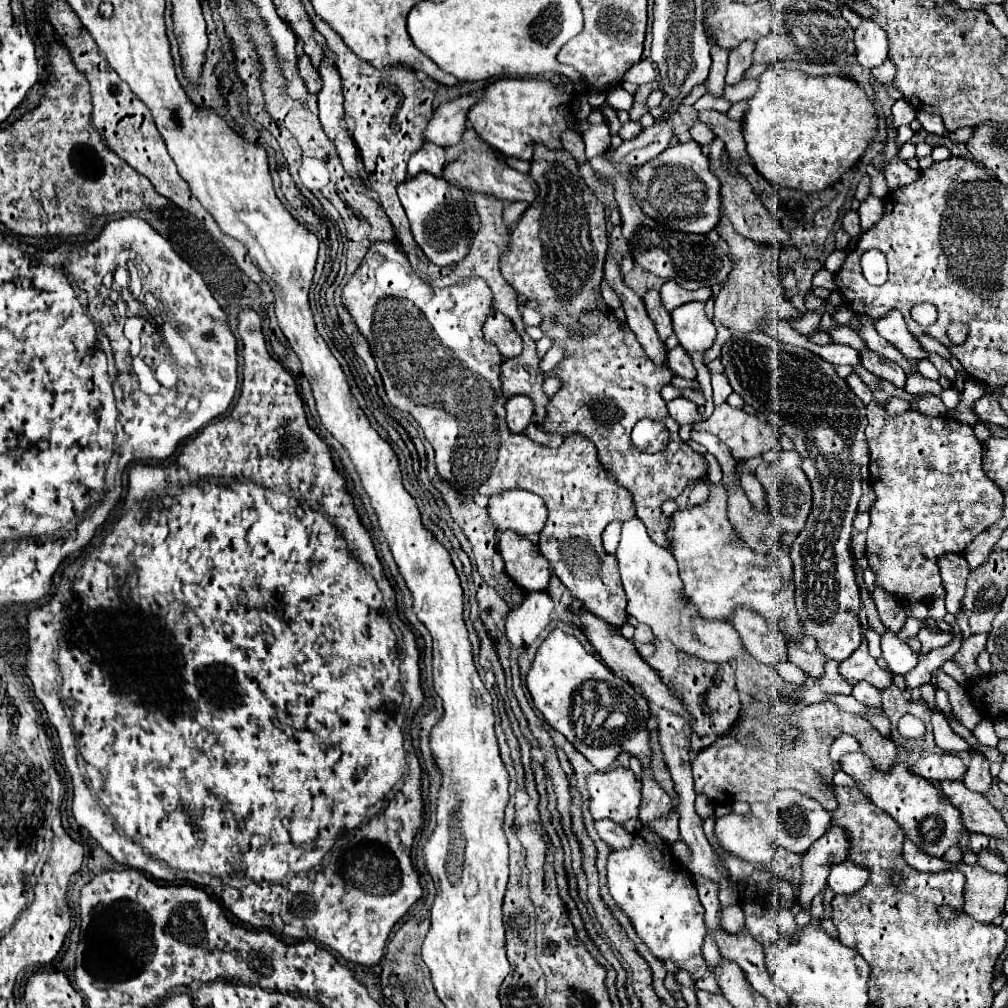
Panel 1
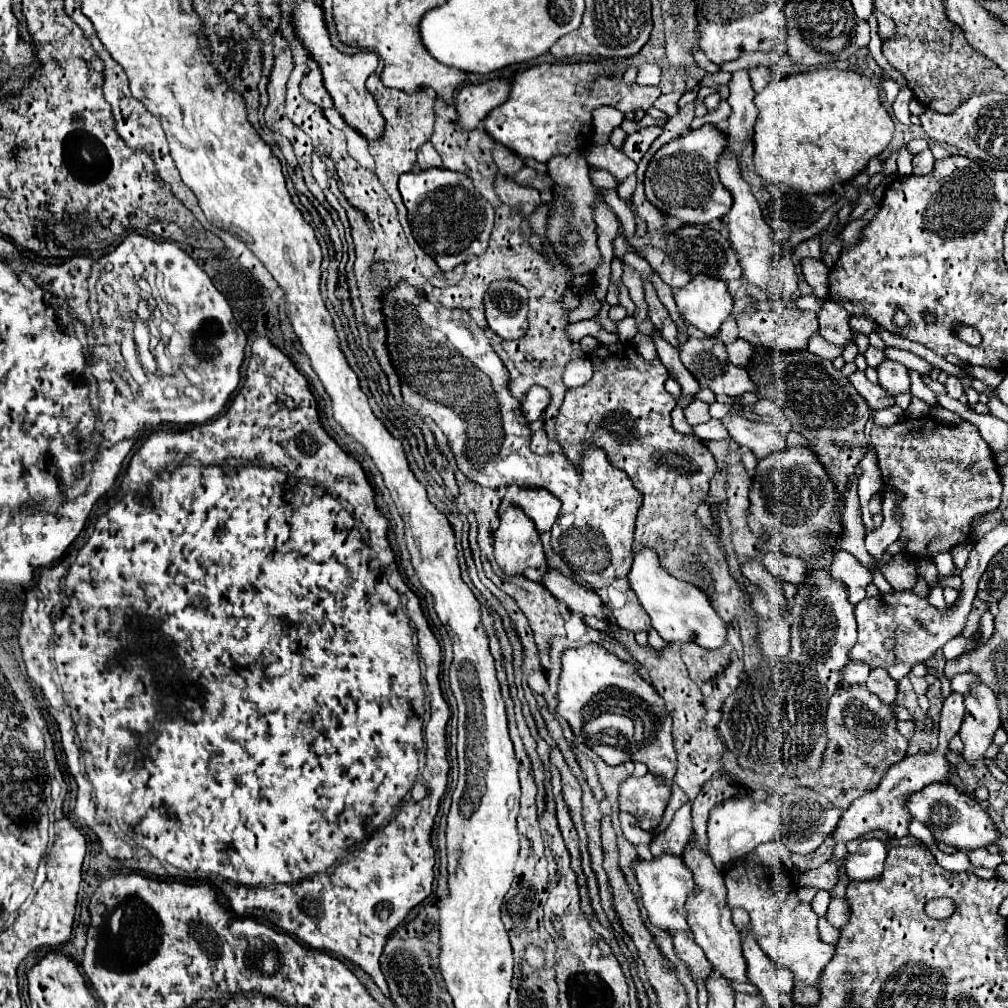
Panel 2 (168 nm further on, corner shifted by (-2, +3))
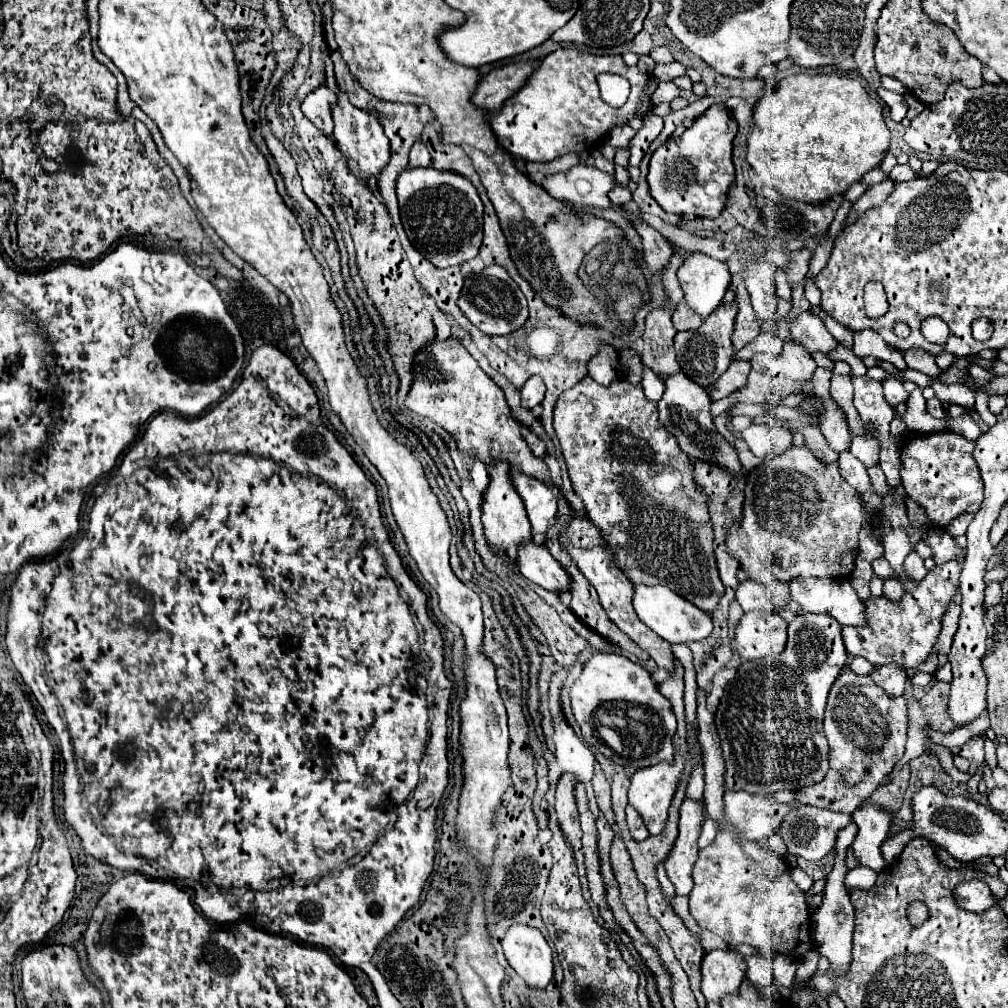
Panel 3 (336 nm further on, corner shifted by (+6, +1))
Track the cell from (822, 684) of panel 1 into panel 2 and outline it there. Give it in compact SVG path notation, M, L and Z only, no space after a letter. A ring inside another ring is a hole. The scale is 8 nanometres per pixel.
M851 662L847 670L843 670L843 682L841 686L849 686L853 682L865 682L869 674L869 666L865 662Z

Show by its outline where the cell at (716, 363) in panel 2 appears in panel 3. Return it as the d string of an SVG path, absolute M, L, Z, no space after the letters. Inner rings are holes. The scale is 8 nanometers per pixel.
M733 302L721 304L711 318L707 318L697 330L689 332L677 332L675 336L675 352L681 366L681 372L695 380L699 386L709 388L715 384L715 380L729 368L733 360L733 346L731 346L731 332L733 332L733 320L737 314L737 306Z

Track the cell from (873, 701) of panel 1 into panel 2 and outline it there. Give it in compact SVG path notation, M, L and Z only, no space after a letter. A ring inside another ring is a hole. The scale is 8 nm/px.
M873 668L871 670L871 674L867 678L867 686L873 694L883 698L883 702L893 704L895 698L897 698L897 682L883 668Z

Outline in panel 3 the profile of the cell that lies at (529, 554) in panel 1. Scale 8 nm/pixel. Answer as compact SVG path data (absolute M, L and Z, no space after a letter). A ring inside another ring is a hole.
M495 462L495 466L489 468L489 490L487 496L483 500L483 528L485 528L485 536L487 536L487 544L491 546L491 550L495 552L515 552L521 544L531 540L531 526L523 508L523 502L519 500L511 478L509 478L509 468L503 462Z

